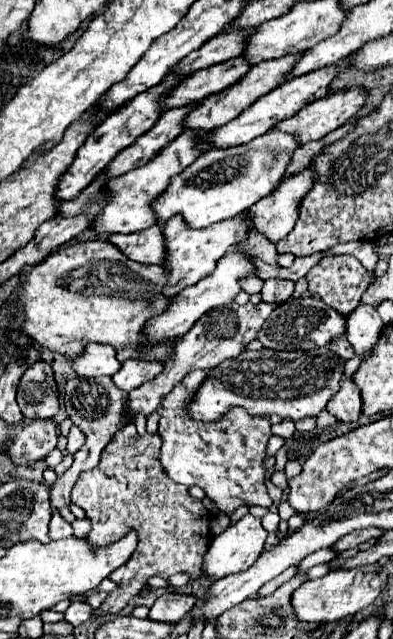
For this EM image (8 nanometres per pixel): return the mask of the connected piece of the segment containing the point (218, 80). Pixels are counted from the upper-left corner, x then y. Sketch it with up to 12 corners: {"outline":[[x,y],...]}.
{"outline":[[242,55],[184,79],[164,99],[174,109],[232,87],[252,69]]}

